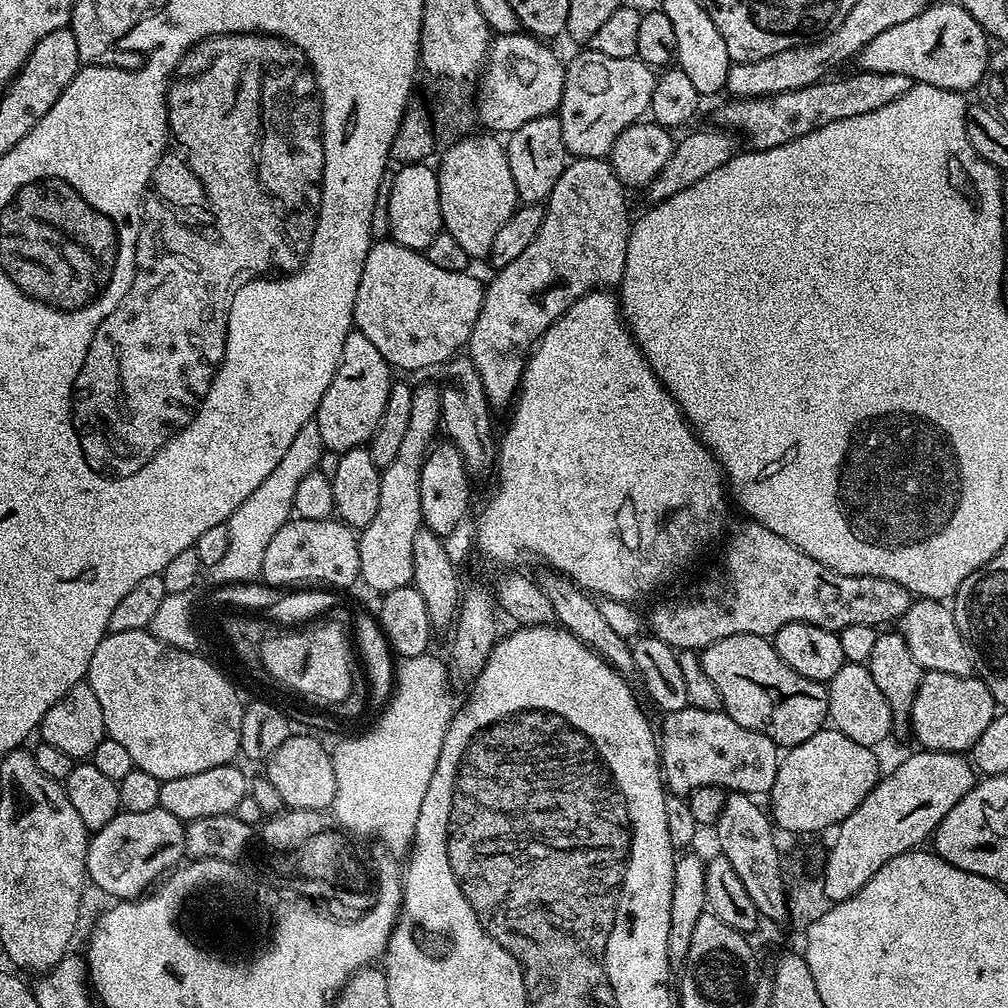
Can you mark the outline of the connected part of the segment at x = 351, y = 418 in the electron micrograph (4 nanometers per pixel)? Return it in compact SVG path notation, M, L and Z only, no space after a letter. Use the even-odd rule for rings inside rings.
M357 330L349 332L342 346L342 358L338 370L322 394L314 419L318 422L318 431L322 433L322 442L329 453L339 454L367 445L376 433L382 419L382 410L386 410L386 398L394 382L393 369L386 358L378 352L374 343Z

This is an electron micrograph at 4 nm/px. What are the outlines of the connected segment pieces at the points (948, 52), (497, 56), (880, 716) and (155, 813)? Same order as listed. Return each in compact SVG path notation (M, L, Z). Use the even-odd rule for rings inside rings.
M959 2L952 4L936 4L924 9L918 18L910 18L910 22L898 22L898 26L890 26L890 30L882 30L878 38L868 43L859 54L858 64L863 71L878 74L906 74L917 84L938 86L951 92L971 93L972 87L979 85L988 73L988 57L990 55L990 37L978 26L978 22Z
M520 30L506 34L505 36L497 35L489 43L488 59L483 72L480 73L478 87L474 92L474 101L476 100L474 112L478 117L479 123L481 120L488 127L485 129L491 130L496 134L507 134L518 130L518 126L526 126L526 122L534 122L534 118L553 115L559 109L562 102L566 64L563 59L560 61L556 57L554 49L547 48L544 44L547 43L543 39L531 34L525 34Z
M846 662L840 667L838 674L834 674L834 678L827 681L826 687L828 690L828 720L831 727L837 728L842 734L846 734L846 738L851 738L854 742L871 749L875 749L876 744L882 743L887 736L890 736L892 732L892 711L886 702L886 698L882 698L882 690L878 690L867 664Z
M161 807L146 814L122 810L106 826L91 833L86 858L88 880L96 883L106 895L116 896L112 898L139 898L169 869L181 863L183 852L186 852L185 821L174 818L174 814Z

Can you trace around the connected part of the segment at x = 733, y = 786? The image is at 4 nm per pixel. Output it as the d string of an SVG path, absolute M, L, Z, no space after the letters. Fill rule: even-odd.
M694 707L683 708L677 712L667 713L663 717L664 725L658 728L658 747L660 749L660 770L664 787L673 796L688 797L698 786L718 786L729 793L742 792L753 798L771 793L774 778L782 759L778 745L766 734L738 726L734 718L721 710L698 710Z

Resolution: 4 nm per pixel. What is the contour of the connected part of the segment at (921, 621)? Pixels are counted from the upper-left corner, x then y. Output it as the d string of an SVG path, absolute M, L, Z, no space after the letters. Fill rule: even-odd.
M913 599L910 610L902 614L898 622L900 637L910 646L910 654L914 654L914 662L929 672L945 672L955 676L971 676L977 667L978 660L972 648L962 638L958 626L954 622L951 607L942 600Z

